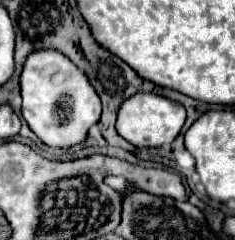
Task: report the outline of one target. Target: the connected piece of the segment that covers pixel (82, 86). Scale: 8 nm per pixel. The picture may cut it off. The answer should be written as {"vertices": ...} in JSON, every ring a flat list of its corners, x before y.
{"vertices":[[37,49,27,55,21,71,23,119,49,147,71,147,87,137,87,129,99,121,99,95,87,75,61,51]]}

